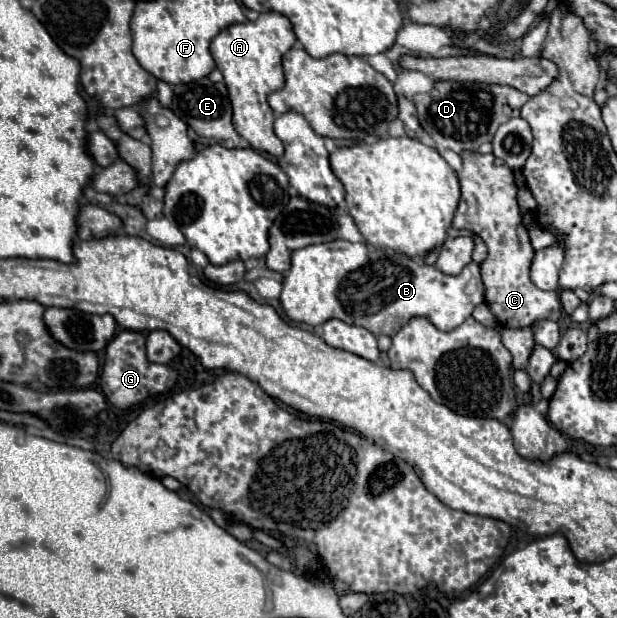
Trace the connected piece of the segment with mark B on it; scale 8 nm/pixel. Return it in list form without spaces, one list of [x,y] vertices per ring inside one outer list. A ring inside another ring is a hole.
[[[335,239],[329,243],[309,245],[291,253],[291,269],[283,281],[281,305],[293,321],[303,321],[309,325],[321,325],[327,319],[341,319],[351,325],[369,329],[373,335],[393,337],[411,317],[427,317],[441,331],[451,331],[459,327],[473,309],[485,301],[483,281],[477,263],[469,263],[457,277],[443,275],[433,265],[417,265],[411,257],[395,253],[391,249],[377,249],[377,259],[367,249],[365,243],[351,243],[345,239]]]

